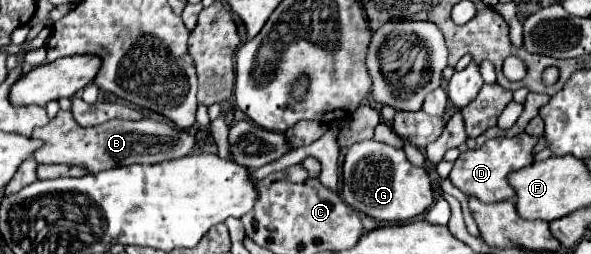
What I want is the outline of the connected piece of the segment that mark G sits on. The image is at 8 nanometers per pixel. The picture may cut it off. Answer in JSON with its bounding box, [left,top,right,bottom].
[343,141,433,223]

